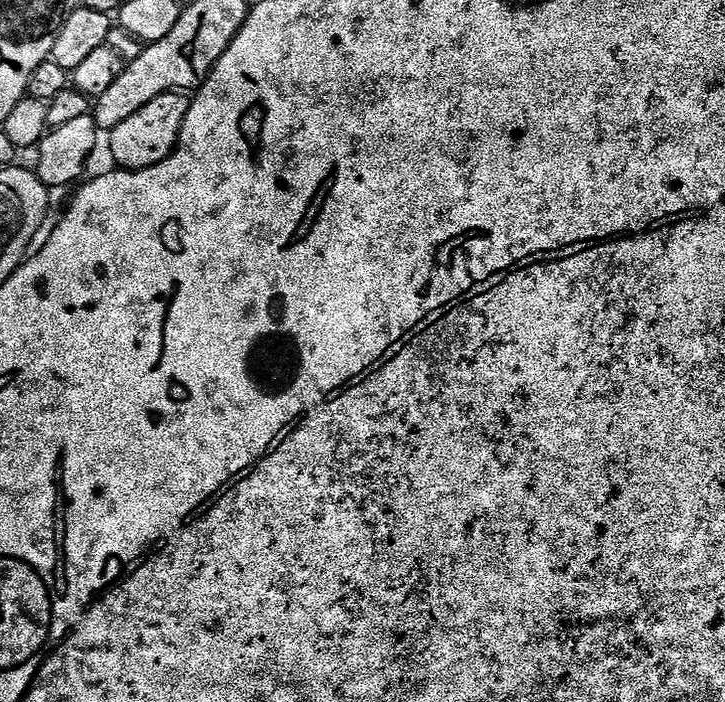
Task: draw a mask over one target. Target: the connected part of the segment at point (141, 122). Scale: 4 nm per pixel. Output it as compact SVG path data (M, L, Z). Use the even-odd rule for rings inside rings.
M167 92L154 98L154 102L146 102L146 106L138 110L138 114L130 114L130 118L122 122L122 126L111 129L109 136L112 137L108 140L108 148L112 151L113 162L116 163L113 165L120 170L137 172L165 160L180 141L182 122L186 122L189 103L187 95Z

